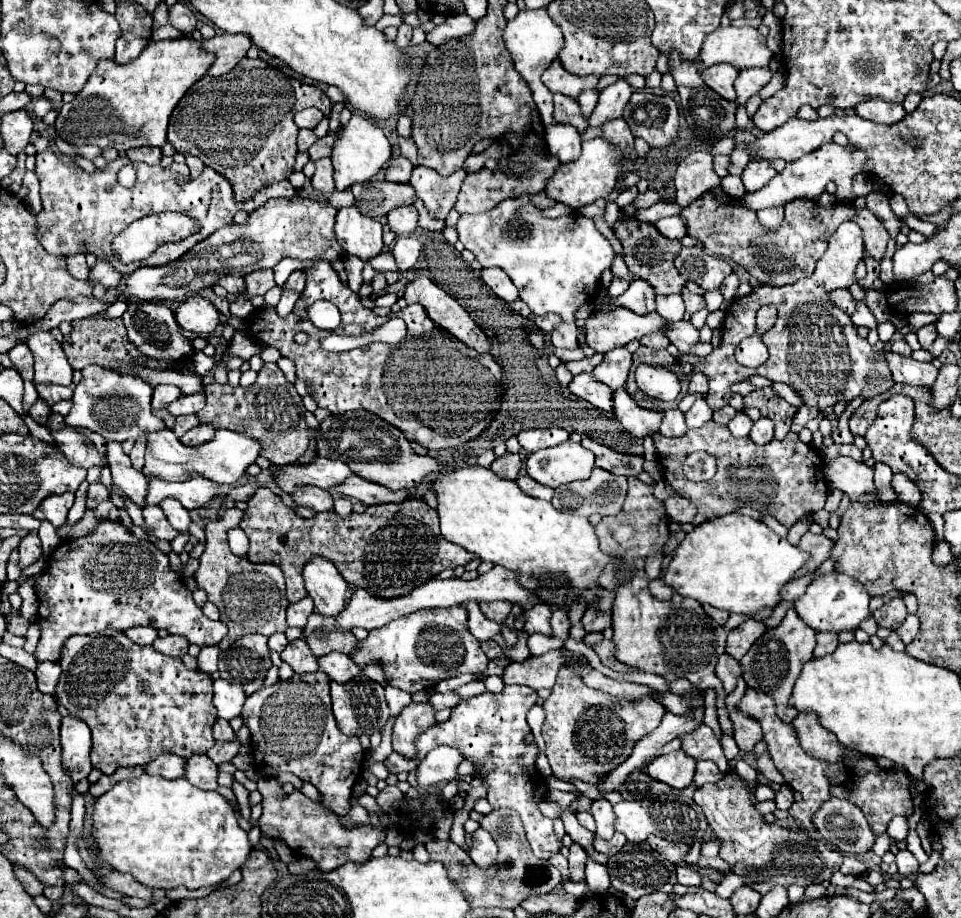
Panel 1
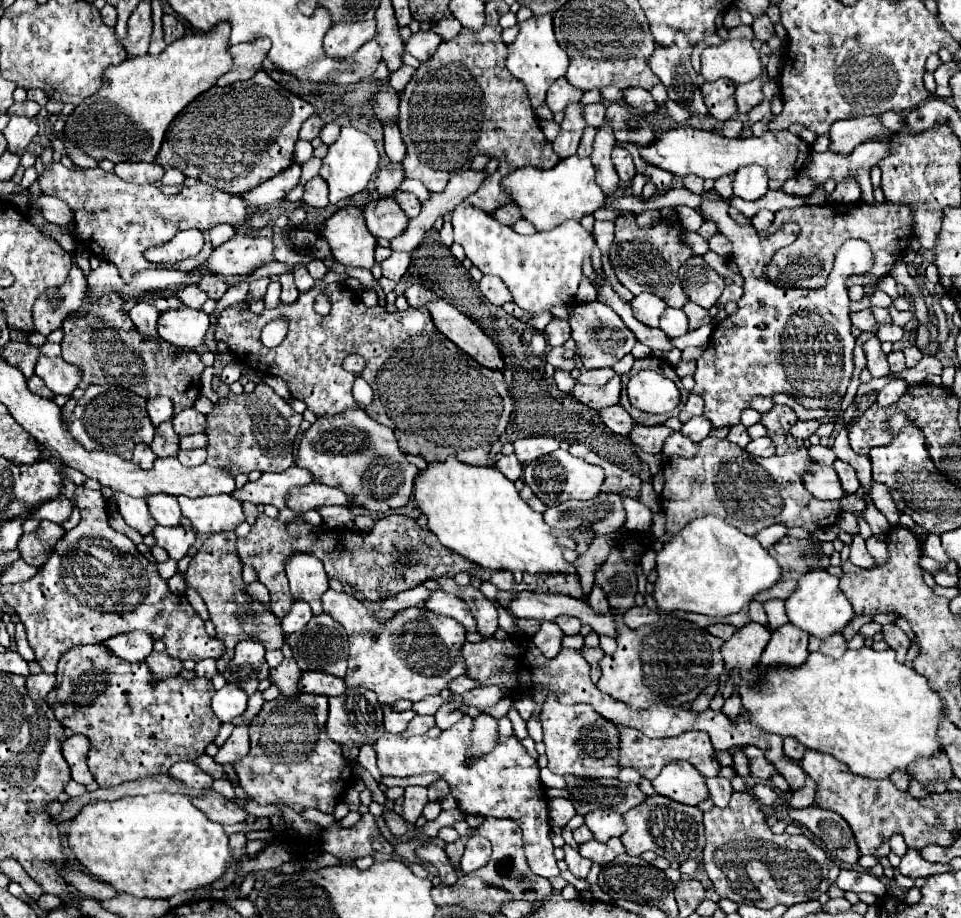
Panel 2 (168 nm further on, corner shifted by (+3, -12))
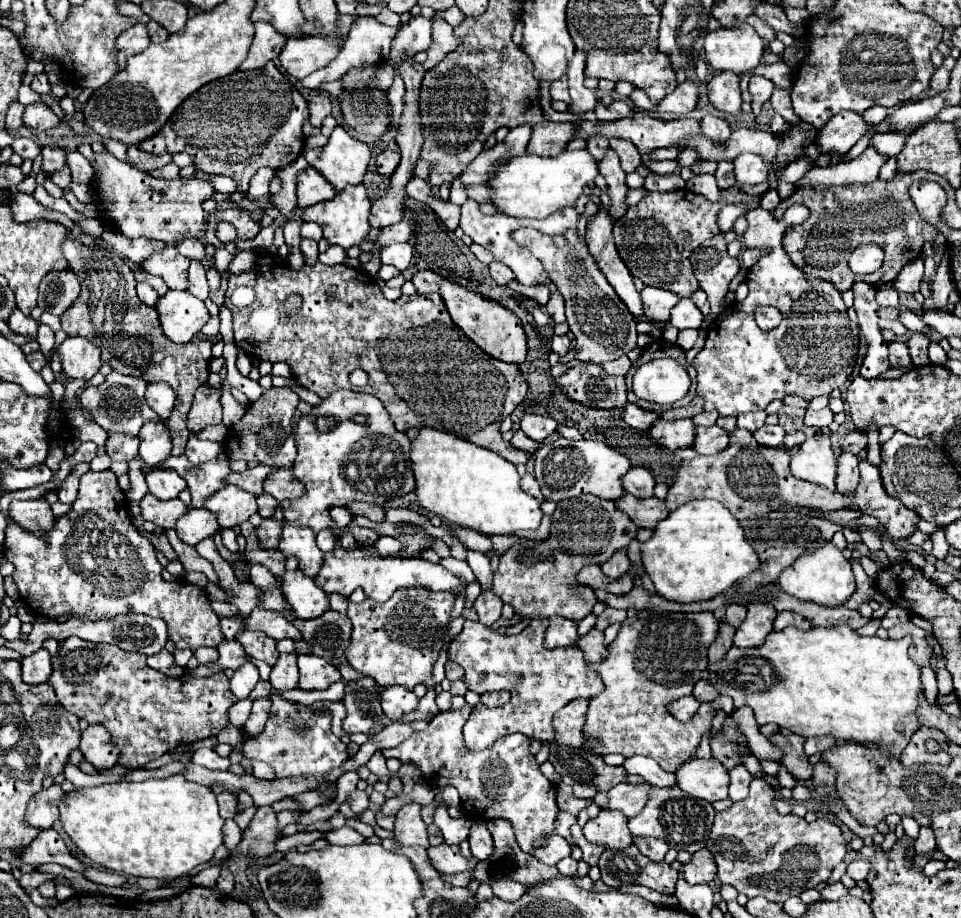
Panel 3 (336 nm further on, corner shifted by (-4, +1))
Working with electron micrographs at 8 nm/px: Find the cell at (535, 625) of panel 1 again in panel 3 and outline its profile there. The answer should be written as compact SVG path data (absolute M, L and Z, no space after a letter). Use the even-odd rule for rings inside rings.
M550 617L550 627L546 629L544 647L546 649L558 649L558 647L574 647L578 641L578 623L562 619L562 617Z

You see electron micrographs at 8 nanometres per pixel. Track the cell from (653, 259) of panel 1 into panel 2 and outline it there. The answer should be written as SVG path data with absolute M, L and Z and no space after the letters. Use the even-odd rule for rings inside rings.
M625 214L625 216L617 218L615 240L613 240L613 246L611 246L609 260L613 264L613 270L619 278L619 282L625 288L629 288L635 296L639 296L643 292L651 292L651 294L659 296L661 300L665 300L667 306L683 308L689 298L679 284L677 270L687 258L693 256L693 250L687 248L679 240L679 234L681 234L681 224L679 222L661 220L653 228L639 228L635 224L633 214Z

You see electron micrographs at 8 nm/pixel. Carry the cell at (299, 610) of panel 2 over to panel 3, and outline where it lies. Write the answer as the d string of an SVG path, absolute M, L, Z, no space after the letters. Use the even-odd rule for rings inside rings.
M300 569L284 573L282 591L300 619L316 619L330 609L328 595L314 583L312 577L304 575Z

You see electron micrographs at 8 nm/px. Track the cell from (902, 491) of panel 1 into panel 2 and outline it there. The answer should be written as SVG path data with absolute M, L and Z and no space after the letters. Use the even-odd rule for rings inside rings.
M873 482L871 498L873 498L873 504L877 506L877 510L885 514L885 518L889 520L891 526L899 524L899 518L901 518L899 508L897 508L897 504L895 504L895 500L893 500L893 496L891 496L891 492L889 492L889 488L885 484Z

